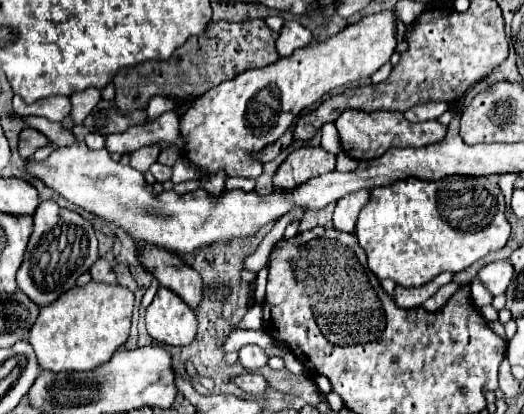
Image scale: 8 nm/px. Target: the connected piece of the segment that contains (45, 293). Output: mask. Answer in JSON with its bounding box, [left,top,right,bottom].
[16,200,98,308]

